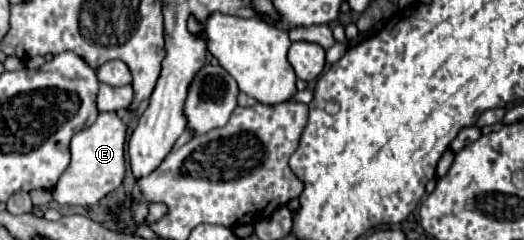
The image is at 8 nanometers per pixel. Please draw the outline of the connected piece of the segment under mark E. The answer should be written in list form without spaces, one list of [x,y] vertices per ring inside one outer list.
[[[101,112],[89,128],[77,132],[69,146],[71,162],[51,190],[53,200],[61,206],[93,206],[115,190],[125,176],[125,130],[123,120],[115,112]]]

